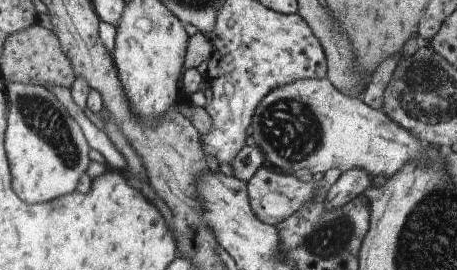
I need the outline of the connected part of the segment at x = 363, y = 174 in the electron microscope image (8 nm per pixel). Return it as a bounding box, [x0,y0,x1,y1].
[324,168,372,211]

